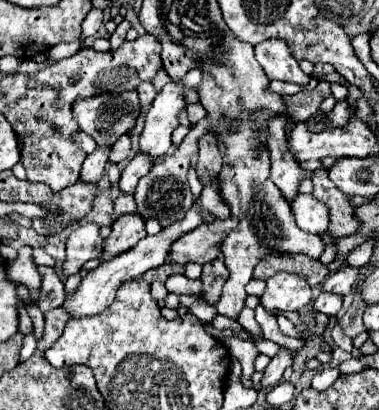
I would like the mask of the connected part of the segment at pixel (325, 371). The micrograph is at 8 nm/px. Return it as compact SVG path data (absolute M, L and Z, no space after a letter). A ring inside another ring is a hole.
M322 368L318 374L314 374L312 378L312 386L316 390L328 390L328 386L340 376L338 368Z

